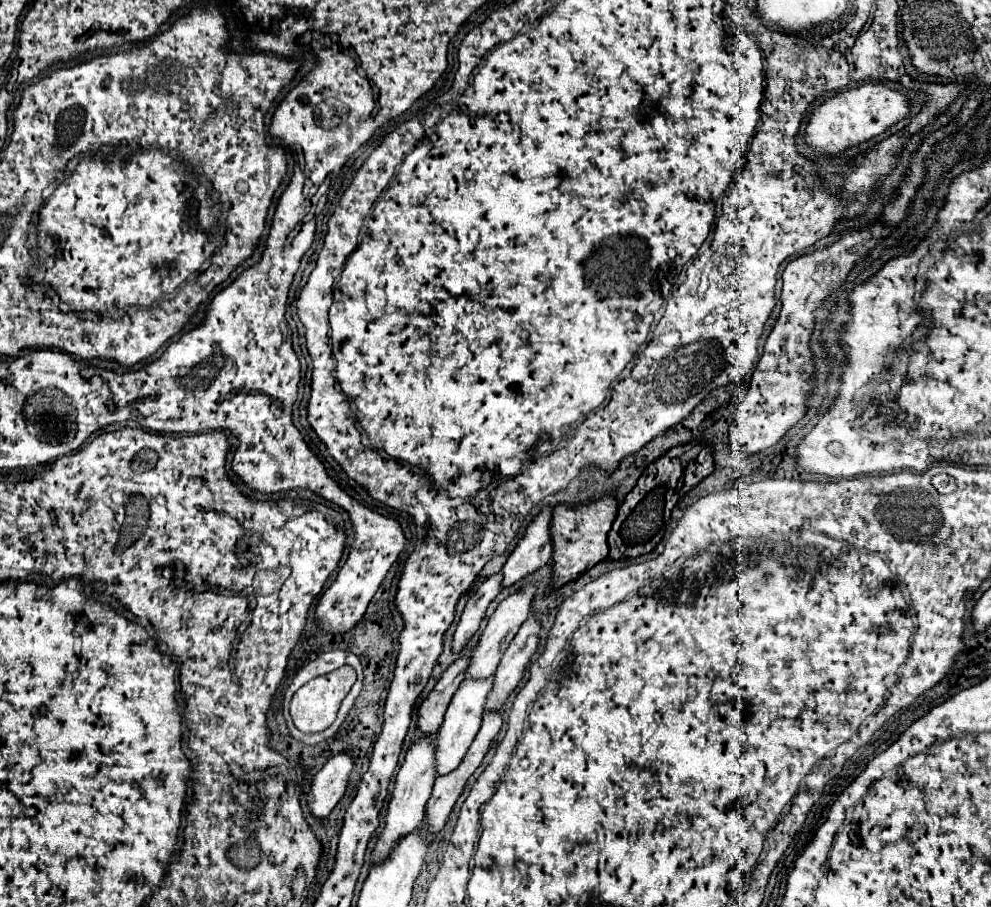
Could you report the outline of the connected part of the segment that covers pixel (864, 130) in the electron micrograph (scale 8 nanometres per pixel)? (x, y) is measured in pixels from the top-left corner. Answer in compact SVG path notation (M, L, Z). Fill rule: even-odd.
M861 86L855 90L847 90L837 94L835 98L825 100L811 116L807 128L805 128L805 138L807 142L821 150L821 152L831 152L837 154L849 146L855 146L859 142L865 142L881 132L885 132L889 126L899 122L901 118L907 116L907 98L901 96L899 92L887 88L887 86Z

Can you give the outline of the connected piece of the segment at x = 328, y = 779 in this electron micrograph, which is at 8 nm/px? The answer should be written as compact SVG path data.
M343 750L327 760L327 764L315 774L307 804L319 818L327 816L335 804L343 798L351 772L355 770L355 758L351 750Z

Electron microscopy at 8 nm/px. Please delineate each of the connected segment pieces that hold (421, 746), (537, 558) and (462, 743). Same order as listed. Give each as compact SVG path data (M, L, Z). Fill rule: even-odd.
M427 734L427 738L415 738L407 750L405 762L395 780L393 798L389 802L389 810L385 816L385 830L381 832L379 842L373 850L373 862L383 860L399 838L403 838L405 834L413 832L419 826L419 822L423 818L423 810L427 806L427 798L431 798L435 778L437 778L437 774L435 774L435 734Z
M543 506L541 514L529 524L525 536L511 552L509 560L503 566L503 586L513 586L529 572L541 568L553 556L553 540L551 540L551 522L553 508Z
M495 676L479 678L479 682L475 682L473 678L467 678L455 692L455 696L447 708L445 720L437 732L437 770L439 770L439 774L447 774L447 772L455 770L459 766L459 762L463 760L465 752L469 750L471 742L475 740L475 734L479 732L483 712L485 712L485 698L491 692L493 680L495 680Z

